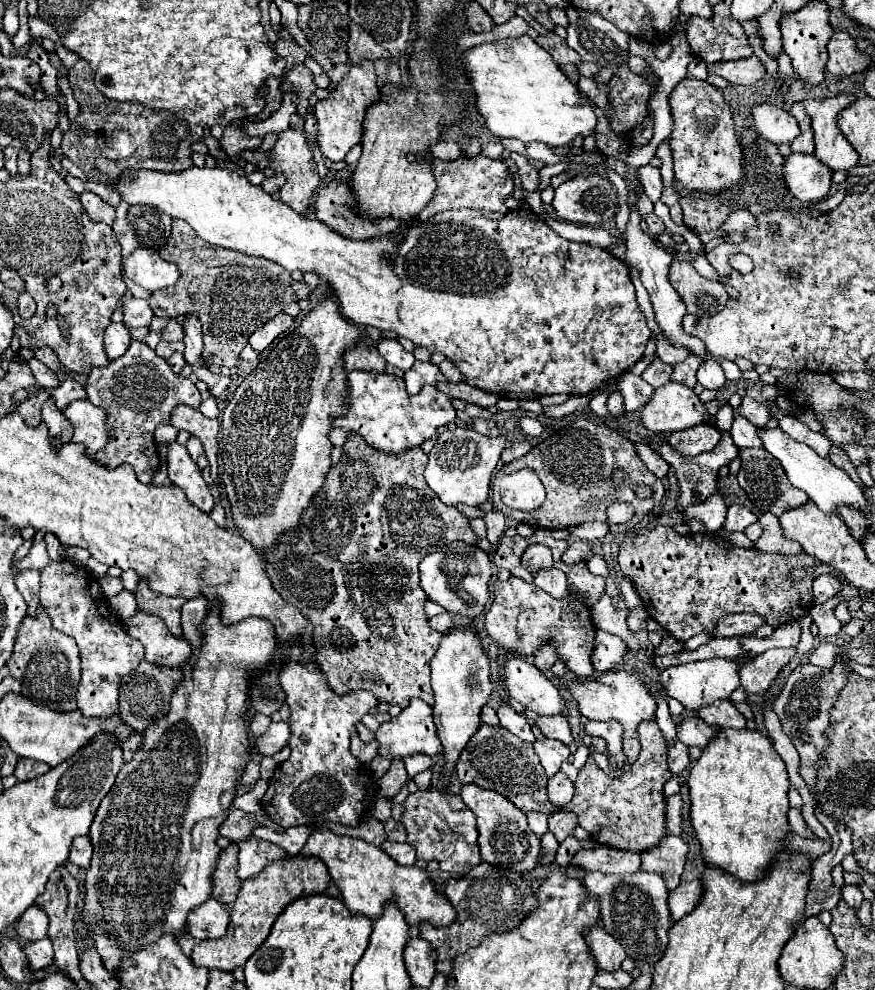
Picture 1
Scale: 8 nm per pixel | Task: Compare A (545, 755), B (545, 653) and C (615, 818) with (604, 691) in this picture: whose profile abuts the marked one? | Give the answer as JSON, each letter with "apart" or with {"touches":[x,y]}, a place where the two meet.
{"A":"apart","B":"apart","C":{"touches":[639,743]}}

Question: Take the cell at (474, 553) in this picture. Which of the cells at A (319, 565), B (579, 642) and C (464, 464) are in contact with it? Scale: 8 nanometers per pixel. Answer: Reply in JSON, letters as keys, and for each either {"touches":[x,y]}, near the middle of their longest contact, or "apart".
{"A":{"touches":[433,552]},"B":{"touches":[489,590]},"C":"apart"}

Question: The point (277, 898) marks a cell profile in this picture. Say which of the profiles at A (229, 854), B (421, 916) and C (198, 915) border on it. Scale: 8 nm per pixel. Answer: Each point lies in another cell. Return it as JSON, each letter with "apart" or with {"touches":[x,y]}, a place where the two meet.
{"A":{"touches":[236,894]},"B":{"touches":[320,860]},"C":{"touches":[224,933]}}

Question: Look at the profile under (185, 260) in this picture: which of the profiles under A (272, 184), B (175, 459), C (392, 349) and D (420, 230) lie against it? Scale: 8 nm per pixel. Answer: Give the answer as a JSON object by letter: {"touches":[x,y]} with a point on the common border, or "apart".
{"A":"apart","B":"apart","C":"apart","D":{"touches":[229,248]}}

